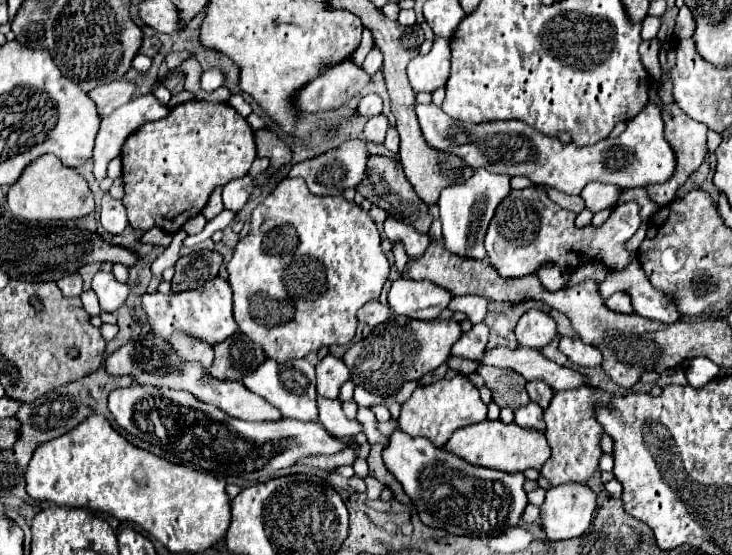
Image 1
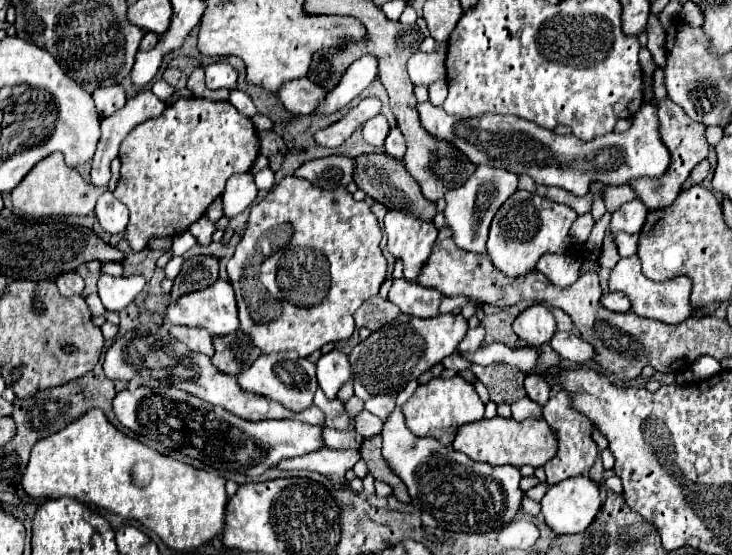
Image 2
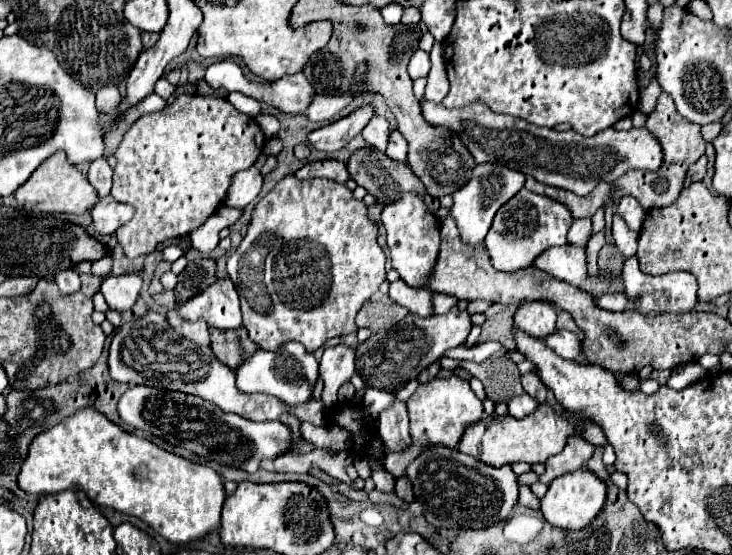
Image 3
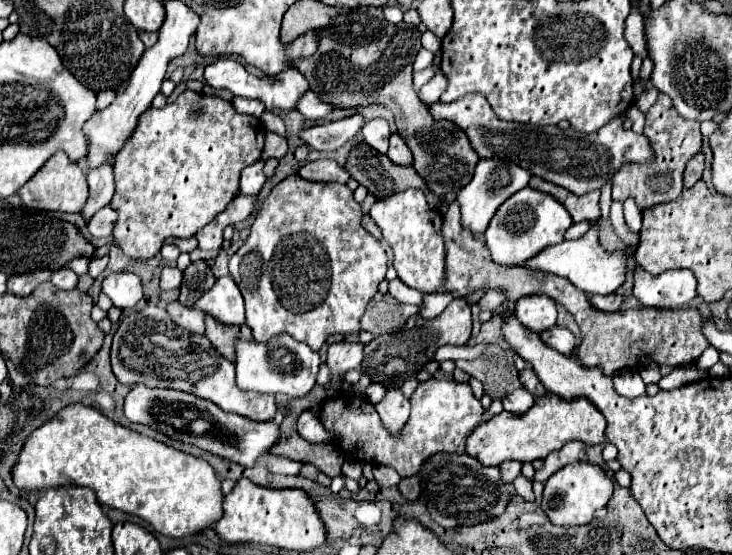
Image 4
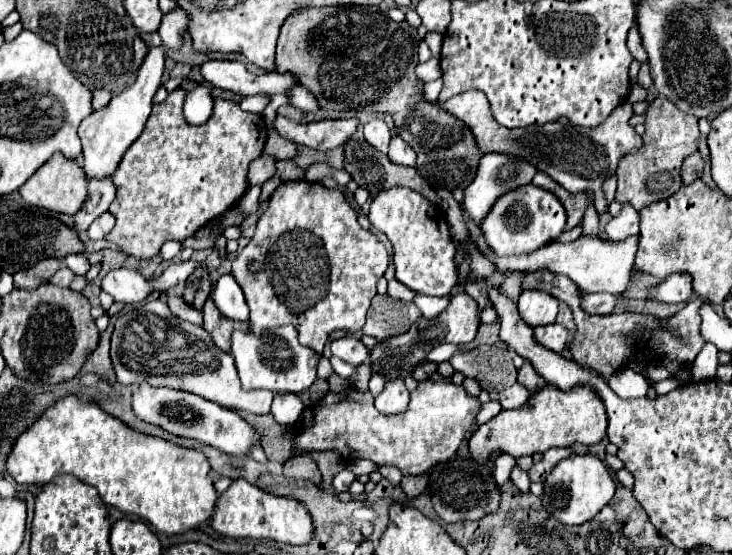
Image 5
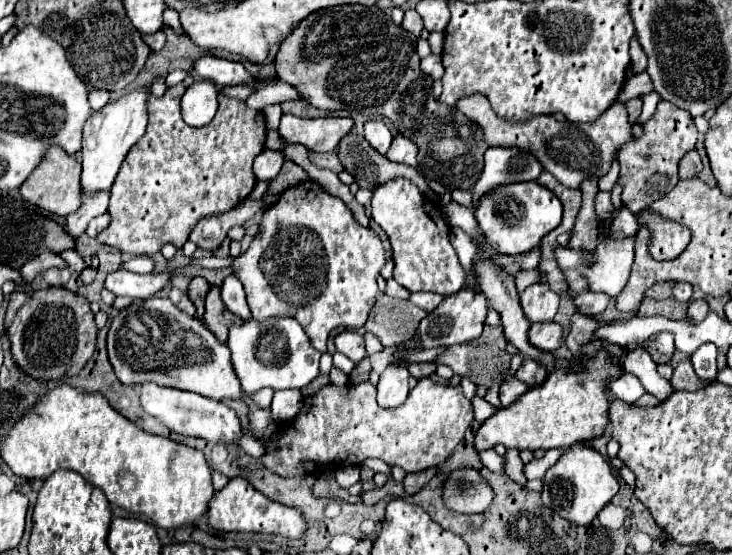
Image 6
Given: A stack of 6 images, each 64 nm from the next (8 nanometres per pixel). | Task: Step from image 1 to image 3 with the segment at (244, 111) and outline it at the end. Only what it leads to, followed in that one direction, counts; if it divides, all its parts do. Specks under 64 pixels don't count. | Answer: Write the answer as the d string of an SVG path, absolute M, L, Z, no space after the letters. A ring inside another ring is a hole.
M234 92L234 94L228 94L228 102L242 114L248 114L248 116L256 116L260 112L260 104L252 98L252 96L244 96L240 92Z

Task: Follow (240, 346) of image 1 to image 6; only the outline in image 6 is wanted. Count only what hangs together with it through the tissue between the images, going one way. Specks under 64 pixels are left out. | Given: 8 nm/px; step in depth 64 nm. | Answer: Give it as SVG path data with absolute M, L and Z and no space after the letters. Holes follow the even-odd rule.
M212 286L206 296L206 312L204 312L204 326L220 340L220 344L228 342L228 328L232 324L242 324L242 320L234 314L230 314L222 300L218 286Z

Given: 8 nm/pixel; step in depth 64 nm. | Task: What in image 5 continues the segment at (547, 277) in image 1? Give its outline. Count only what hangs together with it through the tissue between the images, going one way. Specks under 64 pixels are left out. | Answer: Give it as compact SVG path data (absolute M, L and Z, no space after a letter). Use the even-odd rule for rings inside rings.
M468 222L468 230L474 238L474 242L482 248L482 252L494 262L498 264L498 268L502 270L526 270L526 272L536 272L540 268L548 268L550 272L556 274L564 274L568 276L582 292L610 292L620 296L622 288L628 286L630 280L630 272L634 266L634 256L638 250L638 236L632 236L624 242L602 242L598 236L580 236L574 242L562 244L562 242L552 242L544 248L538 248L532 254L526 256L508 256L508 258L496 258L486 240L480 238L482 236L481 228L478 228L474 222Z

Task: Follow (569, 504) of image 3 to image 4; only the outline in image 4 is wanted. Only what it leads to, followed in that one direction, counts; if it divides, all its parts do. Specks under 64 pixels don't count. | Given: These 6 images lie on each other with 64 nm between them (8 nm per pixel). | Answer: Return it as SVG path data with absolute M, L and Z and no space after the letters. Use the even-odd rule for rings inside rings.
M576 462L564 466L550 480L544 484L542 494L542 510L546 512L548 520L556 526L582 526L594 518L594 512L604 508L612 496L612 480L604 474L600 466L590 462Z

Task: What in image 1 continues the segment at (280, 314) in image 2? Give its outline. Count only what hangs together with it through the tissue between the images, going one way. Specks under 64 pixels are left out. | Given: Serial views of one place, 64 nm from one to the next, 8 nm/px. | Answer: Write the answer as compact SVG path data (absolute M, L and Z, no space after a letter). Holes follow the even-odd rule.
M282 180L252 212L252 220L250 220L250 232L246 238L242 238L236 248L234 248L234 256L232 260L228 262L228 272L230 272L230 286L232 286L232 292L234 292L234 320L240 328L240 332L244 332L254 344L258 344L268 358L272 360L296 360L296 358L304 358L306 354L310 352L316 352L320 350L322 346L344 346L344 344L350 344L350 340L354 338L354 332L356 332L356 326L358 326L358 320L356 320L356 312L372 302L372 300L378 300L380 292L382 292L382 286L384 282L388 280L388 274L390 274L390 262L388 258L384 256L382 248L380 248L380 234L378 234L378 228L374 224L374 220L368 216L366 210L362 210L358 204L350 204L346 202L342 196L314 196L308 192L304 180Z

